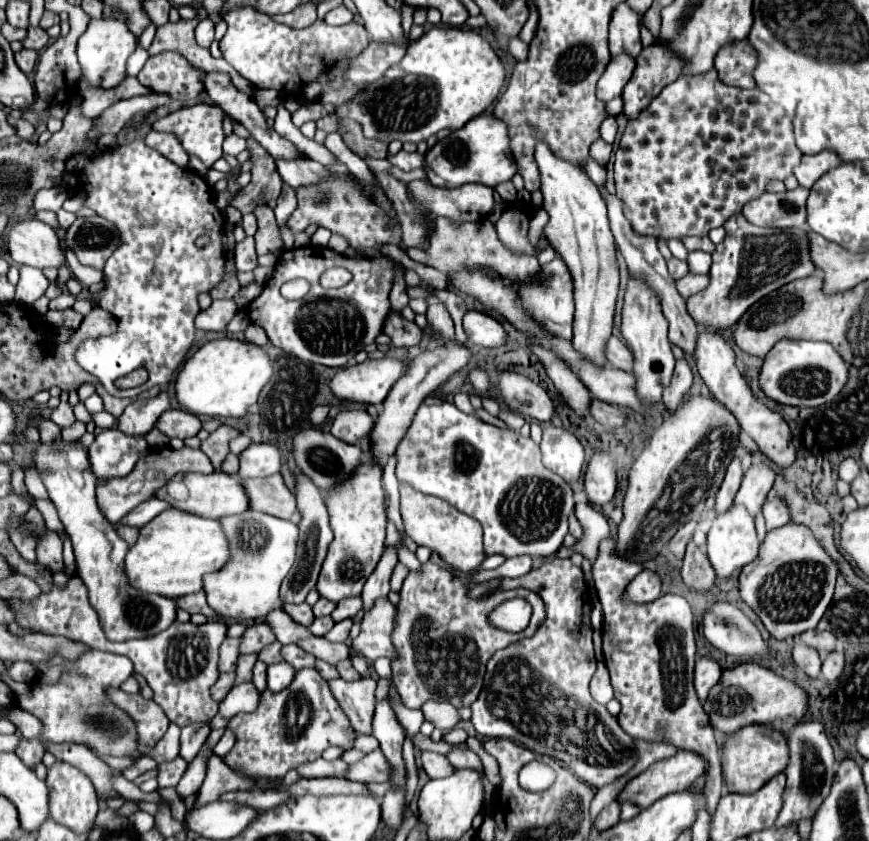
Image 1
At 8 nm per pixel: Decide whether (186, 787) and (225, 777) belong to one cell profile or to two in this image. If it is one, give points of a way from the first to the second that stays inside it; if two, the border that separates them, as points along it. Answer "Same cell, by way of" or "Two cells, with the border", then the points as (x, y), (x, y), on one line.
Two cells, with the border (197, 794), (197, 792), (200, 790), (200, 787), (202, 786), (202, 783), (204, 782), (208, 761), (210, 760), (210, 757), (212, 757), (213, 754)

